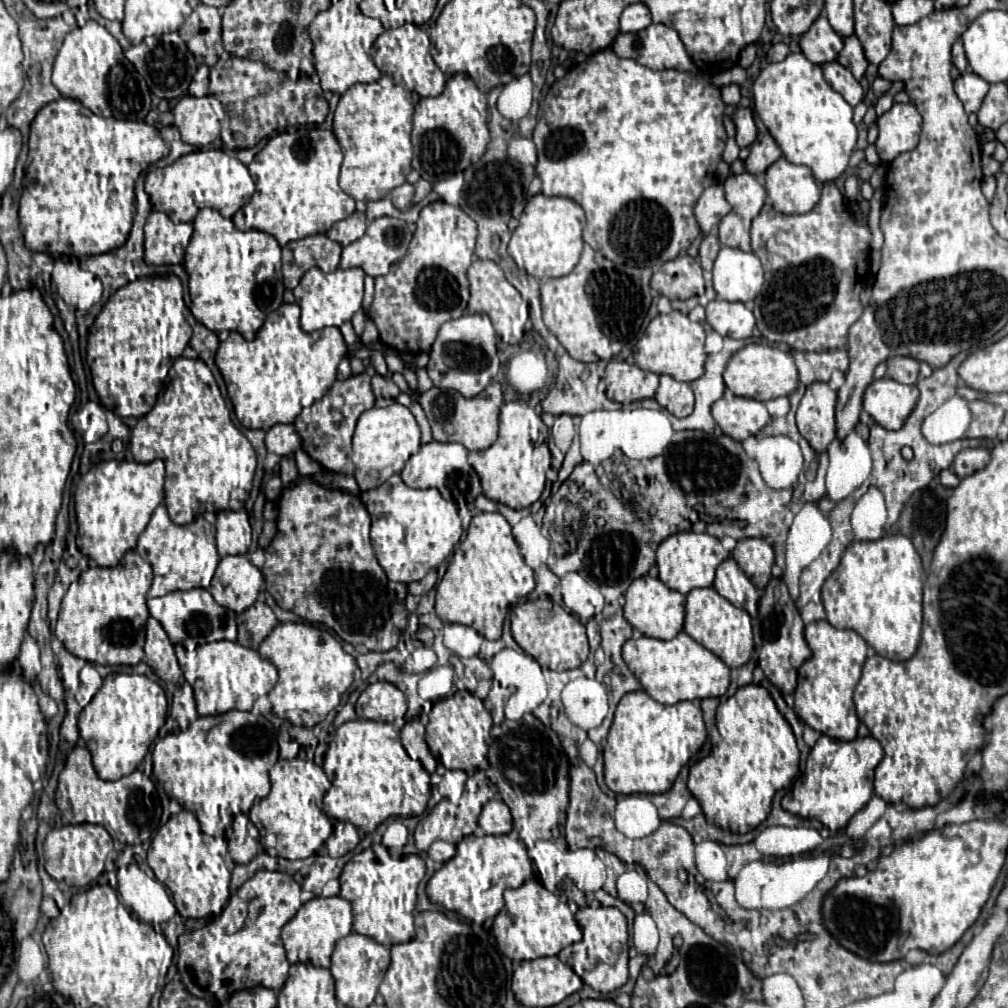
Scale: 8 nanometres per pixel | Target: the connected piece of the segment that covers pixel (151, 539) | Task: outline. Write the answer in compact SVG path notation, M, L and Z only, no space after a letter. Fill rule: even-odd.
M164 505L156 507L148 527L144 529L136 545L136 553L144 561L148 561L154 569L154 581L148 591L150 599L162 597L176 589L194 589L194 587L208 589L210 587L212 575L220 561L216 543L214 543L214 533L216 533L214 521L216 521L214 513L204 513L204 515L198 515L188 525L176 525L168 517L168 511Z

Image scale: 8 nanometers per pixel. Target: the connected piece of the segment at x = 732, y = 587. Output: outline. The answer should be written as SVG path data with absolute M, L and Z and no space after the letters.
M730 557L716 569L714 589L726 597L732 605L746 609L752 617L758 615L760 593L756 585L746 577L746 573L738 567L738 563Z

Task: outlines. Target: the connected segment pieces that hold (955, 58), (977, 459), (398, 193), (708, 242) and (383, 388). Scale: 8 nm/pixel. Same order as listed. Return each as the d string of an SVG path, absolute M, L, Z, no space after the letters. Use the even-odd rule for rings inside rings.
M958 39L954 45L952 45L952 63L954 67L964 73L968 69L968 61L966 61L966 55L964 55L964 49L962 49L962 41Z
M976 447L976 449L964 449L962 453L956 455L954 463L952 463L952 469L954 473L962 479L966 475L972 475L974 471L980 471L988 465L990 461L990 453L982 447Z
M404 183L396 189L392 189L392 203L398 209L410 209L412 207L412 197L414 197L414 187L410 183Z
M704 237L702 245L700 245L700 261L702 261L702 269L704 269L704 275L706 279L712 275L712 265L714 265L714 259L720 251L720 243L718 243L718 237Z
M382 375L372 377L372 389L376 399L382 399L382 401L390 401L400 395L400 389L396 387L396 383L390 377L382 377Z

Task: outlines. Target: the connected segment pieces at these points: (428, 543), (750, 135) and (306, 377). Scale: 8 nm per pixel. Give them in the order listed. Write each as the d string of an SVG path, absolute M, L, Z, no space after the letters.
M392 475L376 489L364 491L362 503L372 517L372 545L378 563L390 581L412 583L436 569L454 549L462 535L462 523L454 503L446 501L438 489L412 489L400 475Z
M738 107L732 119L736 123L736 143L738 143L738 147L750 147L758 137L758 129L756 129L752 111Z
M284 303L274 313L270 313L270 317L264 321L254 341L246 341L238 331L230 331L228 339L220 343L220 349L216 353L216 365L226 381L228 397L232 399L236 419L246 429L268 431L278 423L294 423L294 419L306 405L324 397L324 393L336 381L338 363L348 355L350 349L338 327L306 333L300 327L300 307L296 303L294 305Z

